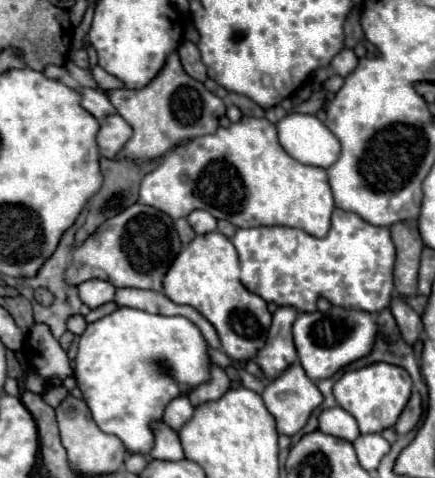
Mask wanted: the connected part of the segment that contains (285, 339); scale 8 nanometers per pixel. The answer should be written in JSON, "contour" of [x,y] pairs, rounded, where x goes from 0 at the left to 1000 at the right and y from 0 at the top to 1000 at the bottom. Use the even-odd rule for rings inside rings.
{"contour":[[[669,640],[637,644],[637,653],[628,657],[623,686],[614,695],[609,724],[586,745],[586,757],[595,762],[595,770],[609,782],[609,795],[618,799],[683,757],[683,736],[669,703],[669,682],[678,665],[683,665],[678,644]]]}

